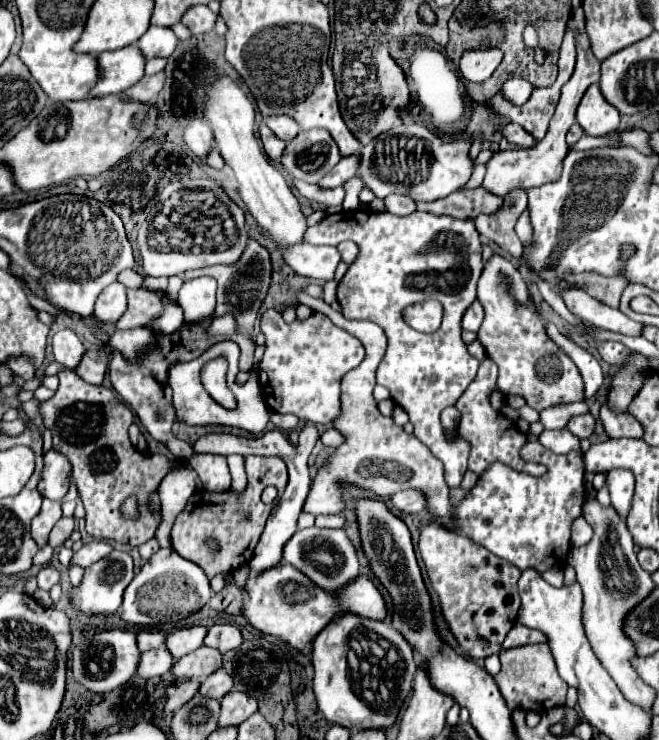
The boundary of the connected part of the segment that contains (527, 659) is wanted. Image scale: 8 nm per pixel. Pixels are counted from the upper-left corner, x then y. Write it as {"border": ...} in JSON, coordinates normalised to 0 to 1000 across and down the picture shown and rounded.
{"border":[[[800,870],[775,878],[763,878],[757,884],[760,889],[760,908],[751,914],[751,922],[766,941],[772,957],[791,957],[791,959],[812,959],[818,965],[857,951],[860,938],[860,922],[845,908],[836,876],[830,870]]]}

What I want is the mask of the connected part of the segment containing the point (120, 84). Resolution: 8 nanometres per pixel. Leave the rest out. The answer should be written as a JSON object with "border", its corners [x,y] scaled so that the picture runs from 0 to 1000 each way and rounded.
{"border":[[[190,62],[184,68],[156,70],[147,76],[150,108],[135,122],[135,132],[156,132],[165,127],[184,127],[217,105],[220,78],[208,62]]]}

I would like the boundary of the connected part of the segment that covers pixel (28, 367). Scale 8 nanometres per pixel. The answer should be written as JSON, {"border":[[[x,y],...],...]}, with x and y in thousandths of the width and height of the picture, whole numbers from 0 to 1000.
{"border":[[[17,484],[11,489],[17,495],[17,500],[32,508],[38,516],[44,516],[50,508],[53,508],[53,497],[50,497],[50,489],[41,486],[41,484]]]}

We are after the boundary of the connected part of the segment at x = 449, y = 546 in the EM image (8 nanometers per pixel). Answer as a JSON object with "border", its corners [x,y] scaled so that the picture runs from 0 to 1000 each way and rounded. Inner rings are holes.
{"border":[[[654,705],[642,714],[636,749],[645,759],[651,786],[666,805],[669,832],[700,878],[715,889],[739,889],[760,881],[769,854],[778,849],[791,816],[785,784],[791,770],[763,754],[742,749],[715,727]]]}

